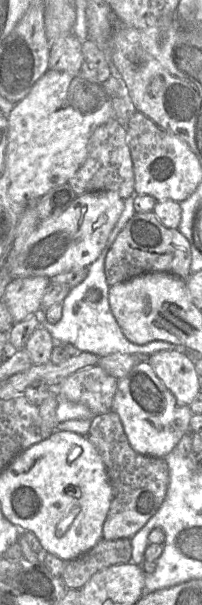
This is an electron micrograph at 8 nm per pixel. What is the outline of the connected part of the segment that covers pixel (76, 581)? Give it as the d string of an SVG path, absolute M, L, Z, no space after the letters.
M129 538L101 539L78 558L64 561L61 579L68 588L80 589L98 571L111 565L129 563L132 545Z

